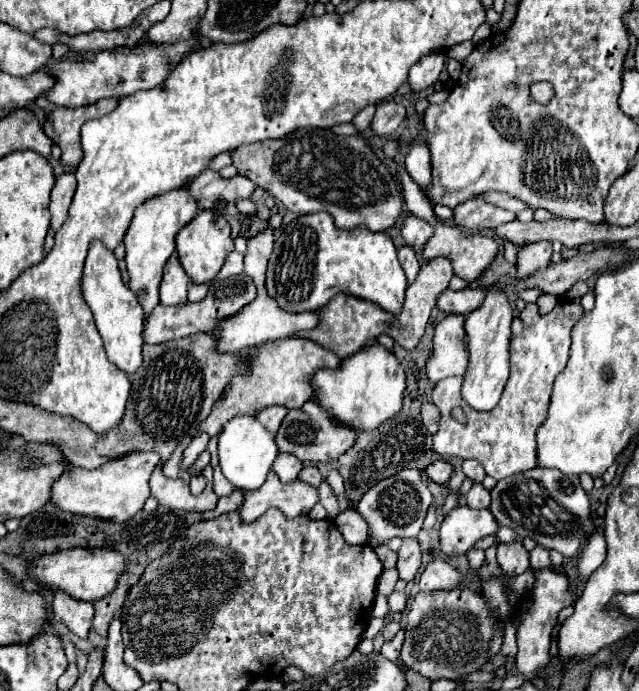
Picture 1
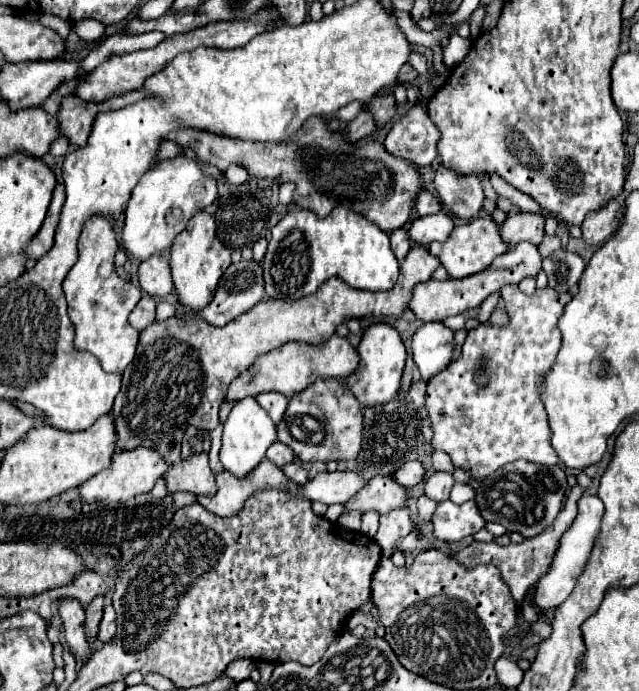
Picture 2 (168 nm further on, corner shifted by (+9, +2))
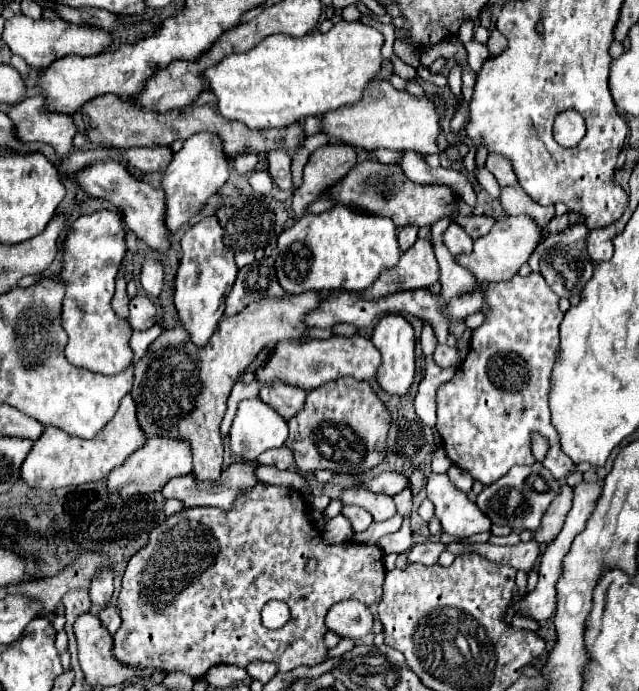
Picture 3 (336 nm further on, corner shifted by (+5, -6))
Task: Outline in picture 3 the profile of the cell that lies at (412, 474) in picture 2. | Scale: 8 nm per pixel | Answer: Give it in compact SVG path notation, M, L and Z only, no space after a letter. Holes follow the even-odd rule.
M381 473L381 475L373 477L373 479L365 477L361 481L361 485L365 485L371 491L379 491L379 493L395 497L397 493L407 489L411 483L409 483L409 477L405 477L403 473Z

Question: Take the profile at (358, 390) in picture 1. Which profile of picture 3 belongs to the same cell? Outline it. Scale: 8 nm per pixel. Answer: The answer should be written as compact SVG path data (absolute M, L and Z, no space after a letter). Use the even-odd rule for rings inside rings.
M385 315L373 331L373 345L381 353L381 365L377 369L377 383L387 395L405 395L415 377L415 335L413 327L401 315Z

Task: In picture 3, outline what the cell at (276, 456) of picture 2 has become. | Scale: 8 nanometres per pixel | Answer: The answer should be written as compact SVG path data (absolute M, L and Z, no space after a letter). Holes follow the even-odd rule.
M279 447L279 449L271 449L263 455L259 455L257 459L259 465L273 465L277 469L289 469L295 461L293 461L293 451L287 447Z

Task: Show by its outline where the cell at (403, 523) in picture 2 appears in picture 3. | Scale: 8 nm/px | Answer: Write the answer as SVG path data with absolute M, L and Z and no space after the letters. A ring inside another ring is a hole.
M405 489L403 493L397 493L393 499L395 499L395 505L397 505L397 515L401 515L403 519L409 519L411 511L413 511L411 489Z

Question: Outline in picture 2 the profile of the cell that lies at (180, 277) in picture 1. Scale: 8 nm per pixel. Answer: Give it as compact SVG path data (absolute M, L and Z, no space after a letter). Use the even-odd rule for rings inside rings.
M157 253L139 265L139 287L151 297L165 297L173 291L167 253Z

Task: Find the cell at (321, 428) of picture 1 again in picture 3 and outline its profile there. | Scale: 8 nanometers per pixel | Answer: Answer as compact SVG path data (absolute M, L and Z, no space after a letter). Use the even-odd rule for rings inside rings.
M341 377L341 379L329 381L327 385L311 389L307 393L307 401L303 409L289 419L289 437L285 445L293 451L295 463L301 473L329 469L333 473L361 475L383 461L389 421L391 421L391 415L385 411L385 405L381 403L381 399L375 397L367 381L357 381L353 377Z

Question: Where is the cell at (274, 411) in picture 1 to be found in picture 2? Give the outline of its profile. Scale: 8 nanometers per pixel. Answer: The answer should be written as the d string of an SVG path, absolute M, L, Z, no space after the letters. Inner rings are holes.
M271 391L271 393L259 393L259 397L255 397L255 399L271 415L271 419L275 423L281 421L281 417L283 417L287 405L289 405L289 399L283 393L275 393L275 391Z

